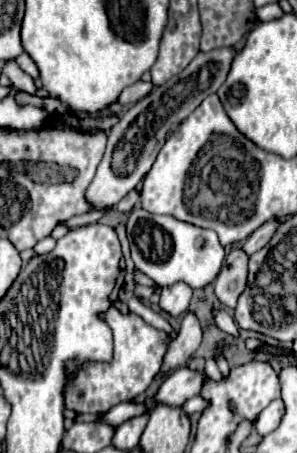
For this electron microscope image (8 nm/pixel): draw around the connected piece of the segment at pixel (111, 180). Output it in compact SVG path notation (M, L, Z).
M230 47L198 53L182 73L168 79L164 85L158 85L158 87L154 85L152 93L148 93L144 99L140 99L134 107L130 107L120 117L120 121L108 133L108 147L106 147L104 159L100 161L96 177L86 191L88 201L96 209L114 207L124 195L136 189L136 185L150 171L160 147L170 137L170 133L174 133L180 127L180 123L208 95L216 93L218 87L224 83L232 57L234 57L234 51Z

